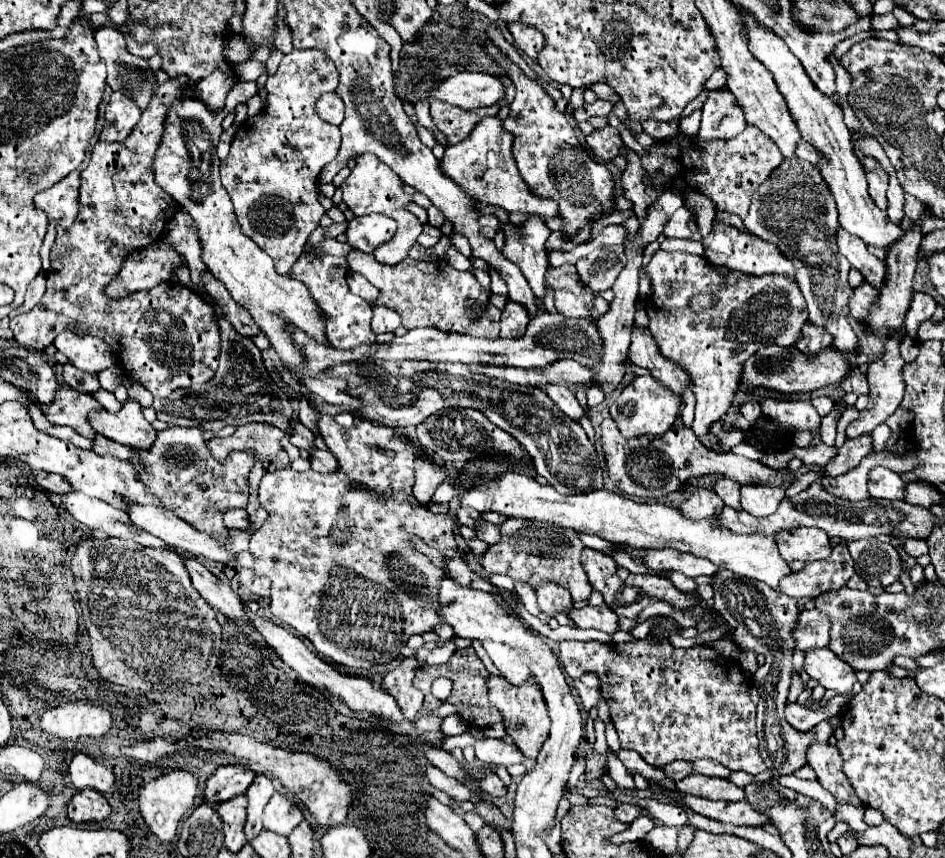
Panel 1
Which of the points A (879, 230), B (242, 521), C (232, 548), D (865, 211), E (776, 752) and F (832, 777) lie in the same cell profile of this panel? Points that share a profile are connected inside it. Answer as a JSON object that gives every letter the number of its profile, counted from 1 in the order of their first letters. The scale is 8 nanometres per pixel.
{"A":1,"B":2,"C":3,"D":1,"E":4,"F":5}

